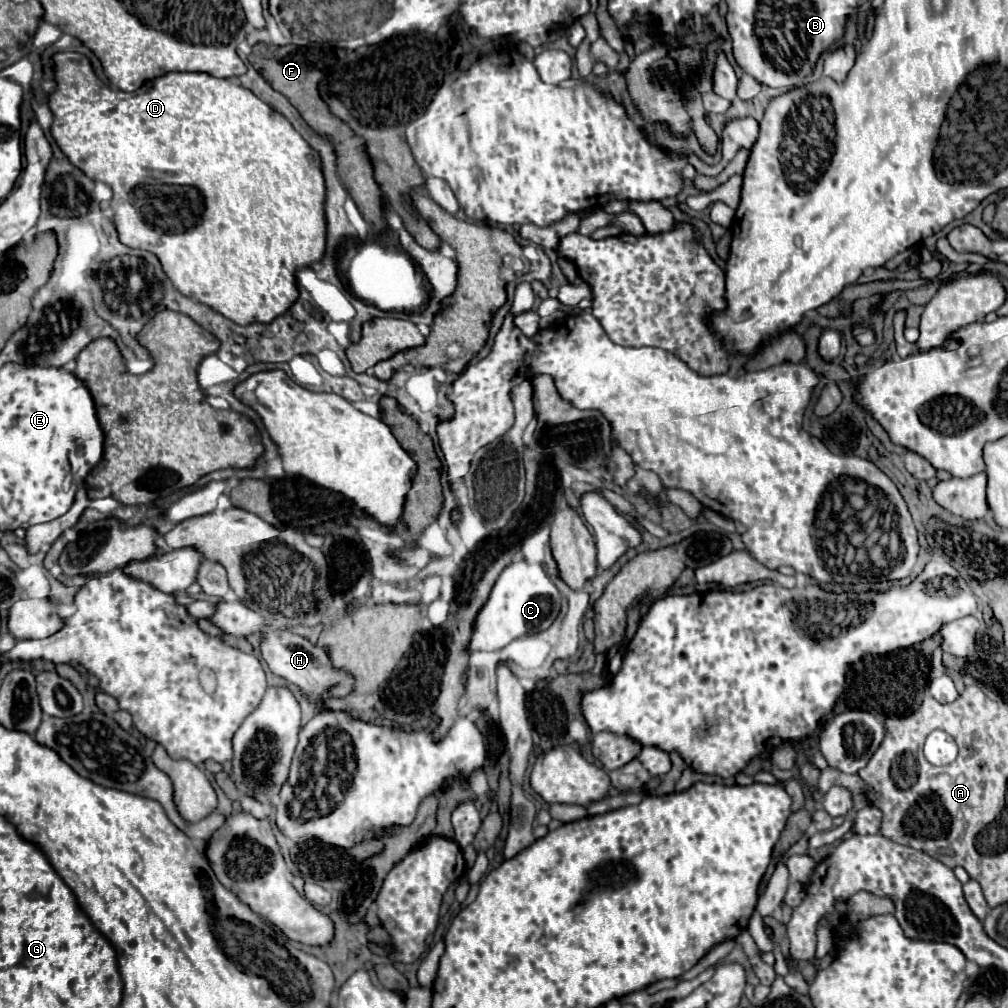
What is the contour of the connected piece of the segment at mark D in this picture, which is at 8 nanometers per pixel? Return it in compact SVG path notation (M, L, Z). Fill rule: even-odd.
M62 51L54 57L54 81L56 89L48 95L48 107L52 111L50 133L68 161L78 167L86 177L94 181L102 181L112 189L110 207L114 209L114 225L118 231L118 239L126 247L152 251L166 271L172 285L186 297L208 305L216 313L238 325L250 323L270 323L270 319L288 311L290 303L298 297L296 277L294 273L300 267L308 267L322 259L326 249L326 219L324 219L324 177L318 163L318 153L300 137L300 133L288 123L284 115L278 115L272 107L262 103L252 91L246 87L230 83L228 79L216 79L206 73L164 73L152 79L150 87L144 83L140 89L126 93L120 89L112 89L104 85L96 73L92 71L88 59L74 51Z

